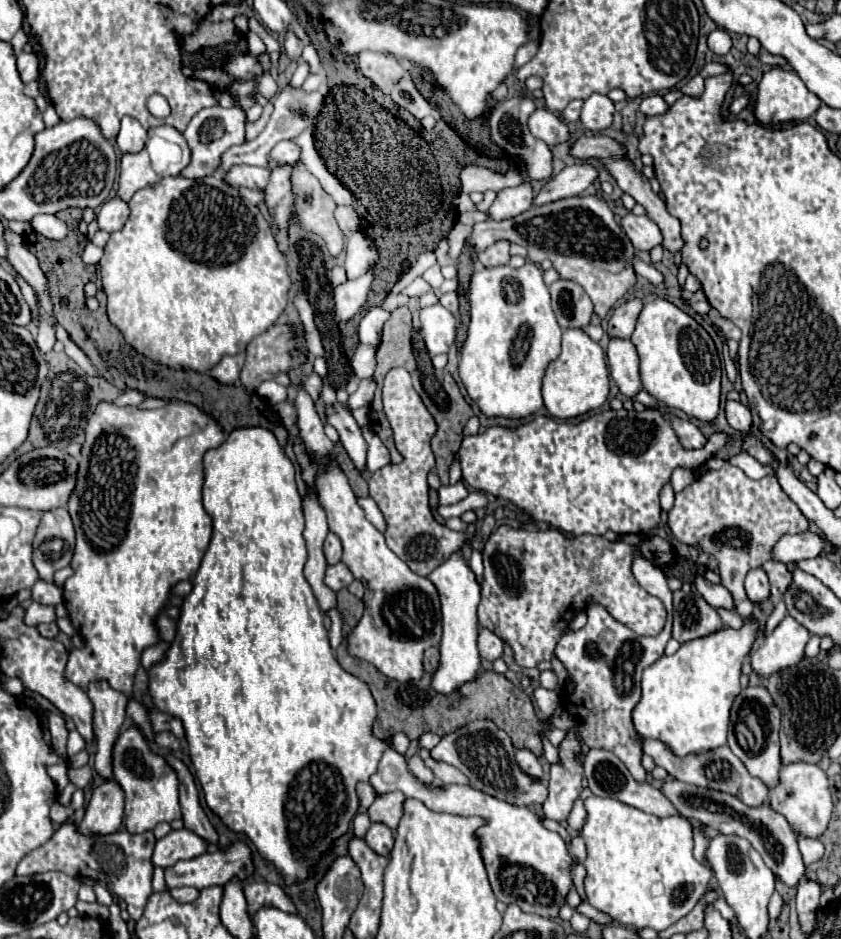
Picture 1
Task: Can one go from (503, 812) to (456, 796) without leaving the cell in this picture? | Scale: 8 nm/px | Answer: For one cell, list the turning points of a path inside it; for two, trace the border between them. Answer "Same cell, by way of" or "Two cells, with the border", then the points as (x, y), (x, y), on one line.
Same cell, by way of (479, 803)

